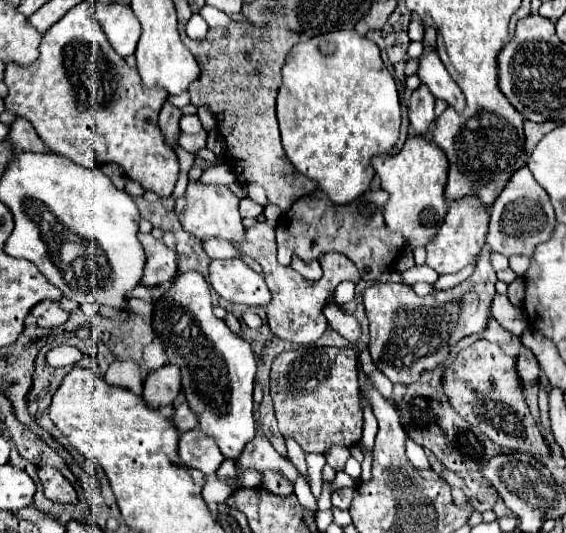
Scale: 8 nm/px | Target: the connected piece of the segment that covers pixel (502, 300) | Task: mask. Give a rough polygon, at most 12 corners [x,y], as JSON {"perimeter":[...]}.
{"perimeter":[[495,293],[491,315],[511,333],[529,327],[527,313]]}

